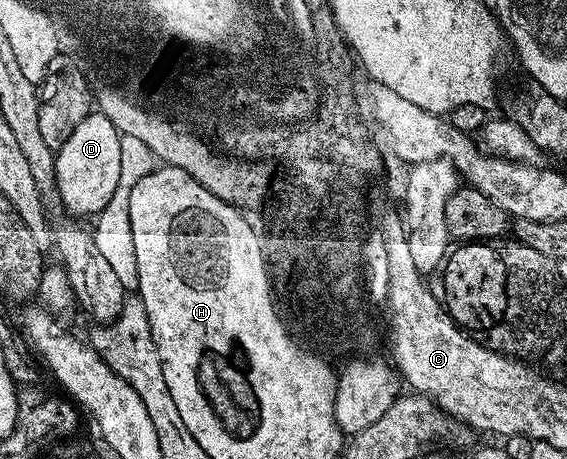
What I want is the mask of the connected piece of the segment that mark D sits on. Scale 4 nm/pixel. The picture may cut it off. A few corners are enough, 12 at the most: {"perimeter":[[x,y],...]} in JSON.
{"perimeter":[[92,113],[55,152],[59,201],[98,215],[121,181],[121,132]]}

